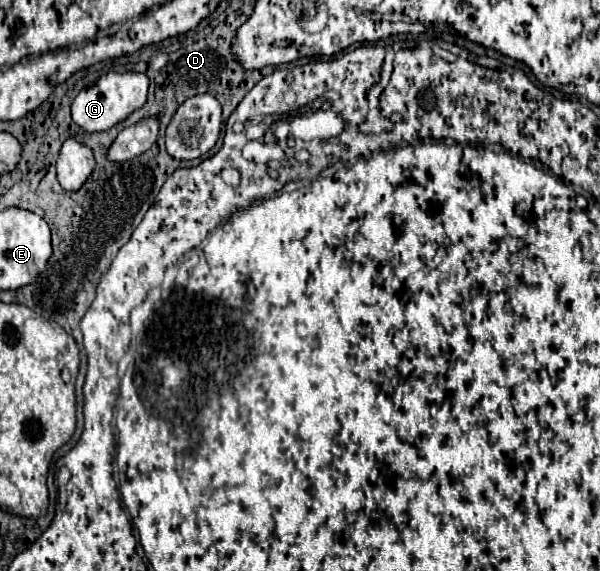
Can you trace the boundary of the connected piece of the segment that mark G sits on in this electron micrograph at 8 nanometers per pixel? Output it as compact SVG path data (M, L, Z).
M108 72L104 74L94 86L84 88L72 102L72 120L76 126L80 126L84 132L104 132L118 122L126 120L134 110L142 108L148 94L148 78L146 74L136 72Z

